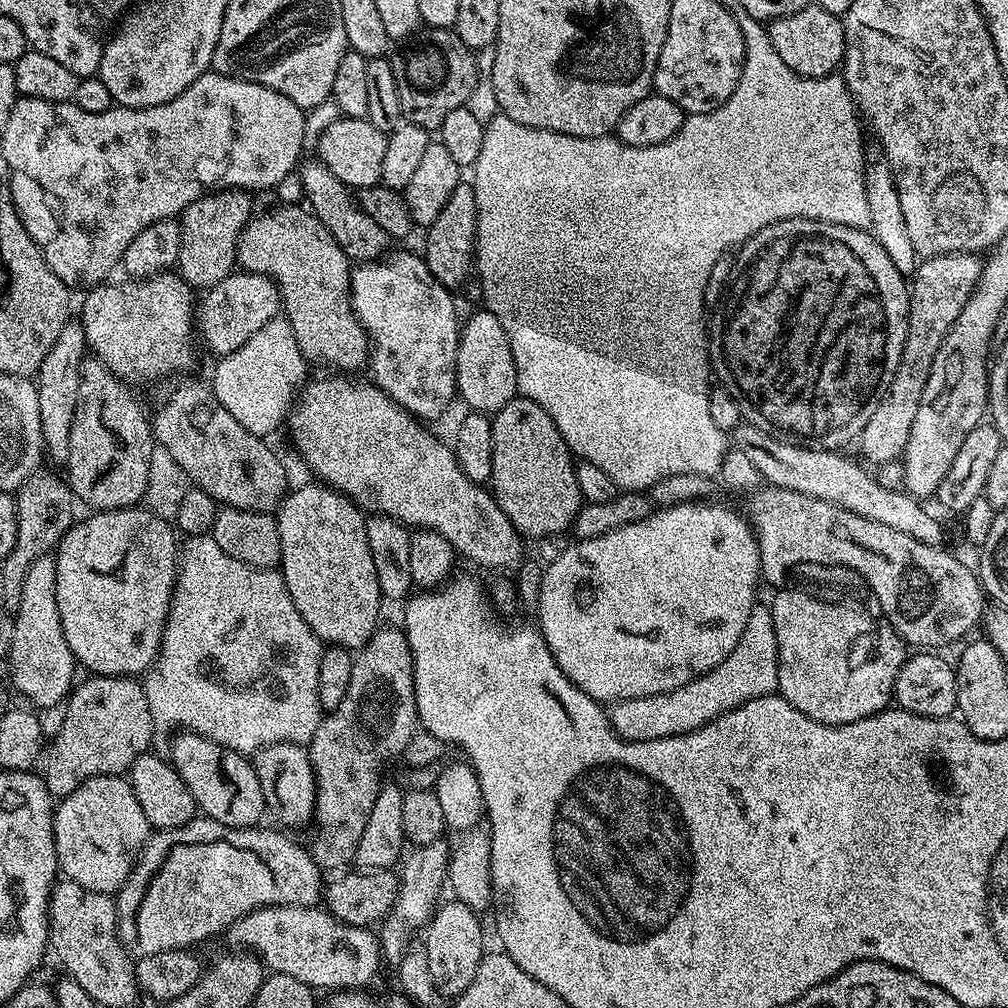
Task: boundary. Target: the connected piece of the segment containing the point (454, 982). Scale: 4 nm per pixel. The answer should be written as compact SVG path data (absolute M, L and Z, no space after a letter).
M459 902L451 903L441 903L433 911L426 928L428 936L424 940L424 949L430 962L430 978L434 978L437 993L441 997L459 998L466 986L470 986L480 974L480 963L486 955L486 947L484 948L484 932L480 929L481 917L470 906Z

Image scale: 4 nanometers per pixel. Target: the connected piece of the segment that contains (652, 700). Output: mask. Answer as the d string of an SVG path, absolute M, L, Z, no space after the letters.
M760 602L750 610L750 618L746 618L746 630L742 630L742 638L738 638L738 646L734 646L734 650L730 650L730 654L725 660L718 662L718 666L714 666L714 670L710 670L699 676L697 680L692 680L688 684L683 684L681 688L675 688L669 692L615 701L610 708L612 731L621 736L623 740L637 740L638 742L681 736L754 698L773 695L779 686L778 638L774 634L774 618L771 607L767 603Z

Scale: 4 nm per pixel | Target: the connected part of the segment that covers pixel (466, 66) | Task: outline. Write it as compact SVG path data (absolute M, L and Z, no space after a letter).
M425 27L407 37L400 46L401 48L396 53L394 53L395 51L391 53L390 59L394 70L394 82L398 82L398 102L400 103L401 117L414 126L439 130L442 121L453 110L465 107L470 94L474 94L477 75L476 57L473 49L468 48L466 42L462 42L460 35L452 28L431 27Z

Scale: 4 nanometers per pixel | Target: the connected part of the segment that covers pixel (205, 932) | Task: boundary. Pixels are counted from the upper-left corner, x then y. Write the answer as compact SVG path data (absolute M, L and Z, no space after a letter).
M197 818L181 828L157 831L145 844L144 851L128 883L124 885L118 896L118 935L120 943L128 949L129 953L135 954L137 957L162 954L166 950L174 950L175 948L191 949L196 946L192 944L198 943L199 940L208 940L211 936L218 935L220 931L221 935L225 930L231 928L237 920L241 920L243 916L249 916L252 912L257 912L260 908L310 908L319 905L322 900L322 883L320 884L322 869L313 858L311 851L307 847L299 848L290 837L283 836L282 833L275 832L272 828L264 827L235 828L234 826L226 826L217 820Z

